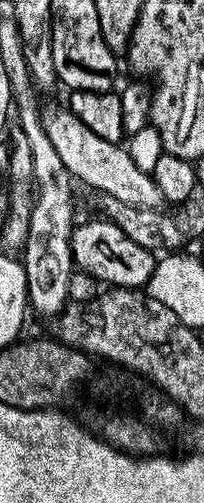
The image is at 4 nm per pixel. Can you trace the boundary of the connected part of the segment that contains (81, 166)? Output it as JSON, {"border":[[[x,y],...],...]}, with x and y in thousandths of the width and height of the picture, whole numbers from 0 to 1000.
{"border":[[[343,215],[206,219],[221,264],[260,284],[265,298],[289,314],[319,324],[353,354],[397,370],[431,368],[471,376],[471,386],[593,396],[593,404],[632,404],[632,412],[676,416],[799,416],[809,402],[789,378],[740,346],[691,340],[672,324],[623,306],[598,286],[559,288],[534,276],[495,276],[495,268],[456,268],[377,229],[348,225]]]}

